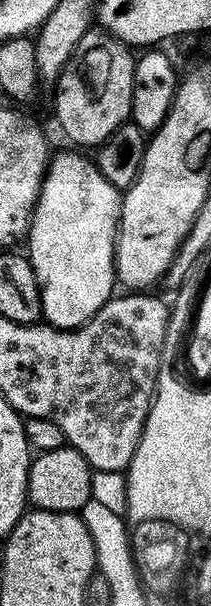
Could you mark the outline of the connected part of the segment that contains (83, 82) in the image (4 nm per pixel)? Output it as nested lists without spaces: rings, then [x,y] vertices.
[[[90,30],[78,42],[76,52],[54,85],[56,120],[74,143],[99,146],[118,126],[129,123],[135,65],[133,49],[109,32]]]

